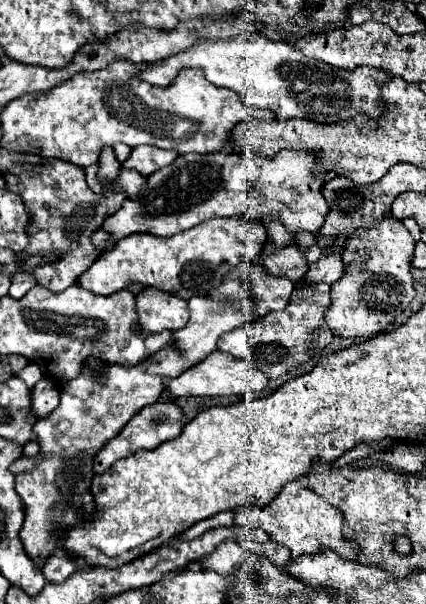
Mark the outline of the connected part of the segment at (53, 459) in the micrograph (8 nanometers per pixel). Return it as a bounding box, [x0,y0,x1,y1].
[16,297,244,565]

